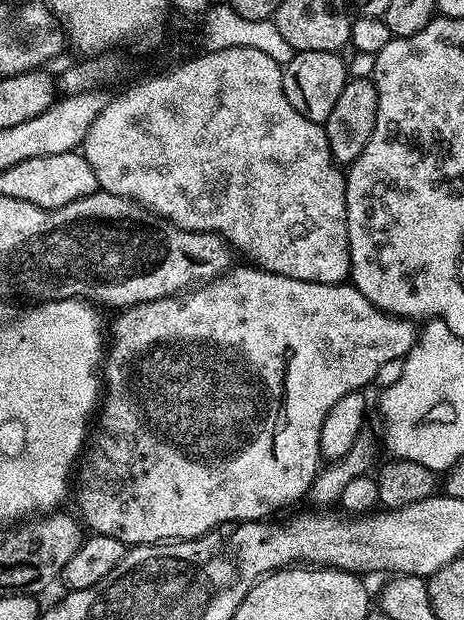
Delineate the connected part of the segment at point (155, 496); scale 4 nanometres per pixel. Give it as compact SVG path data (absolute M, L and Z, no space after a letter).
M233 267L233 268L230 268L230 269L229 269L229 270L228 270L228 271L226 271L226 272L224 272L224 273L222 273L222 274L221 274L221 276L220 276L220 277L214 277L214 278L213 278L213 280L212 280L212 281L206 281L206 282L204 282L204 283L202 283L202 284L200 284L200 285L198 285L198 286L196 286L196 288L194 288L194 289L193 289L193 290L192 290L192 291L186 291L186 292L184 292L184 293L179 293L179 294L177 294L177 296L175 296L175 297L164 297L164 298L163 298L163 299L155 299L155 300L154 300L154 301L148 301L148 302L147 302L147 303L143 303L143 304L142 304L142 305L131 305L131 306L128 306L128 308L126 308L126 309L125 309L125 310L124 310L124 311L123 311L123 312L120 312L120 313L123 313L123 314L121 314L121 315L120 315L120 316L119 316L119 317L118 317L118 319L117 319L117 342L115 342L115 343L114 343L114 345L113 345L113 342L112 342L112 345L111 345L111 348L110 348L110 349L109 349L109 350L108 350L108 353L107 353L107 362L106 362L106 363L105 363L105 364L104 364L104 367L103 367L103 375L104 375L104 378L105 378L105 396L104 396L104 399L103 399L103 409L104 409L104 405L105 405L105 411L104 411L104 412L103 412L103 413L102 413L102 415L101 415L101 412L100 412L100 415L99 415L99 418L98 418L98 421L97 421L97 423L100 423L100 425L99 425L99 429L100 429L100 430L99 430L99 431L98 431L98 432L97 432L97 433L96 433L96 431L95 431L95 432L94 432L94 433L93 433L93 434L92 434L92 437L91 437L91 442L90 442L90 445L89 445L89 446L88 446L88 449L87 449L87 450L86 450L86 453L85 453L85 454L84 454L84 456L82 456L82 457L81 457L81 458L80 458L80 461L79 461L79 468L78 468L78 469L77 469L77 470L76 470L76 473L75 473L75 497L76 497L76 493L77 493L77 505L78 505L78 507L79 507L79 508L81 508L81 513L80 513L80 512L79 512L79 517L80 517L80 520L81 520L81 521L82 521L82 522L84 522L84 524L85 524L85 525L86 525L86 526L88 526L88 525L87 525L87 524L89 524L89 525L90 525L90 527L91 527L91 528L93 528L93 529L90 529L90 530L92 530L92 532L93 532L93 533L94 533L94 534L96 534L96 536L98 536L98 537L110 537L110 538L111 538L111 539L119 539L119 540L120 540L120 541L121 541L121 542L123 542L123 544L124 544L124 545L126 545L126 546L127 546L127 547L132 547L132 546L134 546L134 545L155 545L155 544L158 544L158 543L164 543L164 542L167 542L167 541L189 541L189 540L191 540L191 538L193 538L193 537L201 537L201 536L202 536L202 535L204 535L204 533L210 533L210 531L211 531L211 530L212 530L212 529L218 529L218 528L219 528L219 527L220 527L220 526L221 526L221 525L232 525L232 524L234 524L234 523L236 523L236 522L238 522L238 521L260 521L260 520L262 520L262 519L265 519L265 518L268 518L268 517L269 517L269 516L270 516L270 515L273 515L273 514L269 514L269 513L273 513L273 512L275 512L275 511L276 511L276 509L277 509L277 508L279 508L279 507L280 507L280 505L289 505L289 504L291 504L291 503L292 503L292 501L297 501L297 500L299 500L299 499L300 499L300 497L301 497L301 496L303 496L303 495L304 495L304 493L305 493L305 496L306 496L306 494L308 494L308 493L309 493L309 492L310 492L310 490L312 490L312 487L313 487L313 481L314 481L314 480L315 480L315 478L317 478L317 474L318 474L318 472L319 472L319 470L320 470L320 469L321 469L321 468L322 468L322 465L323 465L323 458L322 458L322 455L321 455L321 448L320 448L320 447L319 447L319 435L320 435L320 434L321 434L321 432L322 432L322 431L323 431L323 419L324 419L324 418L325 418L325 416L326 416L326 415L327 415L327 411L331 411L331 407L335 407L335 403L339 403L339 399L343 399L343 395L344 395L344 394L345 394L345 393L356 393L356 392L358 392L358 391L361 391L361 390L364 390L364 389L365 389L365 388L366 388L366 387L365 387L365 386L364 386L364 385L369 385L369 384L371 384L371 383L372 383L372 385L373 385L373 384L374 384L374 382L376 382L376 381L377 381L377 380L378 380L378 373L379 373L379 371L380 371L380 367L382 367L382 365L383 365L383 363L386 363L386 362L388 362L388 361L389 361L389 360L391 360L391 359L399 359L399 358L400 358L400 357L403 357L403 358L404 358L404 357L406 357L406 356L407 356L407 355L408 355L408 354L409 354L409 353L410 353L410 352L411 352L411 351L412 351L412 349L413 349L413 347L414 347L414 345L416 345L416 343L417 343L417 339L418 339L418 336L419 336L419 329L418 329L418 326L416 326L416 327L415 327L415 326L413 326L413 325L416 325L416 324L414 324L414 322L413 322L413 321L412 321L412 320L409 320L409 319L406 319L406 318L404 318L404 317L394 317L394 316L393 316L393 314L392 314L392 313L384 313L384 311L383 311L383 310L382 310L382 309L380 309L380 308L379 308L379 307L375 307L375 306L374 306L374 305L372 305L372 304L371 304L371 302L369 302L369 301L368 301L368 300L367 300L367 299L366 299L366 298L365 298L365 297L364 297L364 295L363 295L363 294L361 294L361 293L360 293L360 292L359 292L359 290L357 290L357 289L356 289L356 288L355 288L355 286L354 286L354 285L352 285L352 284L351 284L351 283L342 283L342 284L339 284L339 285L328 285L328 284L327 284L327 283L311 283L311 282L310 282L310 281L304 281L304 280L303 280L303 279L291 279L291 278L290 278L290 277L288 277L288 276L287 276L287 275L279 275L279 274L278 274L278 273L269 273L269 272L268 272L268 271L267 271L267 270L265 270L265 269L258 269L258 268L256 268L256 267L248 267L248 268L249 268L249 269L237 269L237 268L238 268L238 267Z

